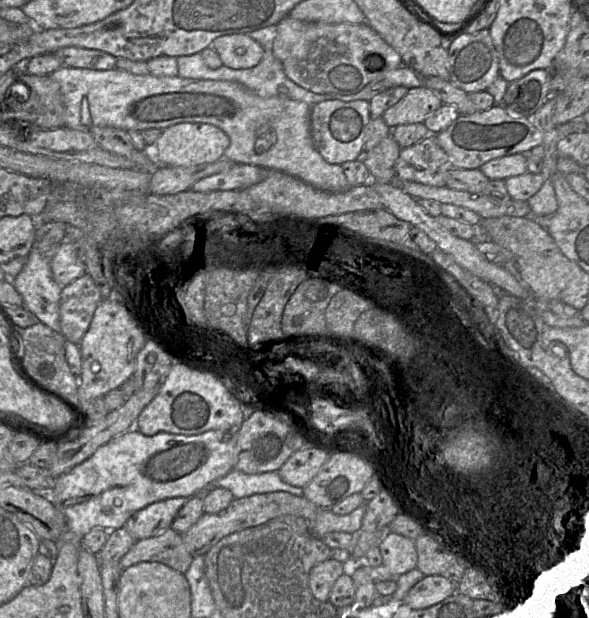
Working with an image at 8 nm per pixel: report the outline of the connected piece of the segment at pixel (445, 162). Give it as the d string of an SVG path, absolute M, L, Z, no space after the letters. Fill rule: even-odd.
M429 134L418 143L400 150L395 176L398 181L444 187L447 174L453 168L447 153L438 144L436 134Z

